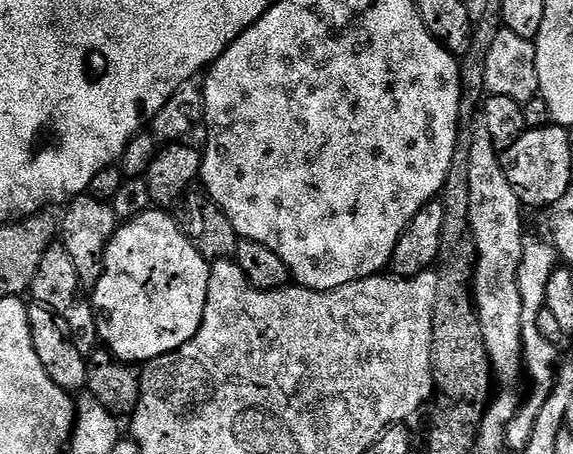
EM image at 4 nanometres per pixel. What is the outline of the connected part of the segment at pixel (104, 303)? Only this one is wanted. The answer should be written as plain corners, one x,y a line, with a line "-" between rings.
151,207
143,215
118,224
105,248
103,275
91,289
98,338
108,352
126,363
144,363
174,353
197,334
203,323
210,262
199,255
199,251
195,251
180,225
165,213
168,212

